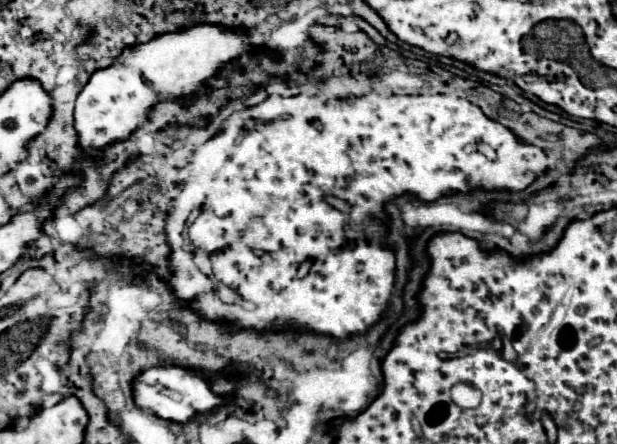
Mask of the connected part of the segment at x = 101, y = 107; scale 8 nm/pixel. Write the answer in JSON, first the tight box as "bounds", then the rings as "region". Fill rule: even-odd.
{"bounds":[74,24,248,152],"region":[[[212,24],[156,36],[148,44],[126,48],[122,52],[122,62],[94,72],[75,102],[74,127],[80,136],[80,146],[92,152],[128,138],[130,132],[146,122],[146,116],[156,102],[174,98],[190,100],[194,94],[206,92],[206,88],[202,88],[204,80],[220,74],[222,64],[238,58],[244,50],[248,50],[248,46],[242,28],[228,30]]]}

